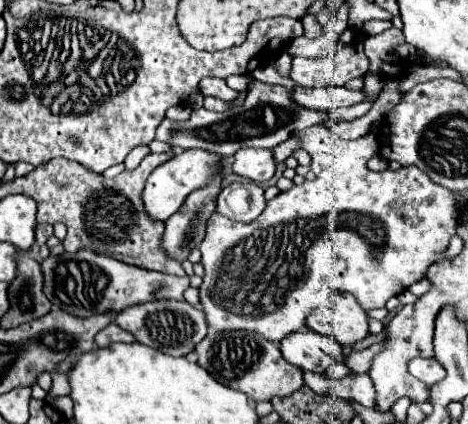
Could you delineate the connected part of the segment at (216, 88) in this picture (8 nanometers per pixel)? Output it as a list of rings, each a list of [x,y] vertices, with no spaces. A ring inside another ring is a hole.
[[[203,78],[201,82],[199,82],[199,90],[205,94],[205,96],[221,96],[225,102],[233,102],[233,98],[237,96],[237,92],[235,90],[231,90],[229,86],[227,86],[227,82],[225,80],[219,80],[219,78]]]

